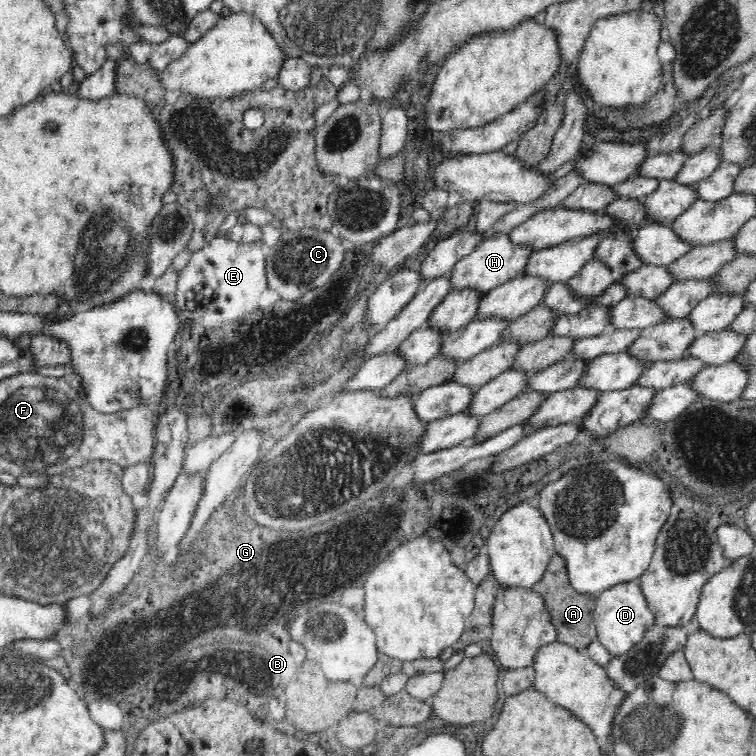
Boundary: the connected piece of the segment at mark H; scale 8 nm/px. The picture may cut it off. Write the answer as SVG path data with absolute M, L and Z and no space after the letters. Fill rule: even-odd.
M494 232L486 242L478 245L468 256L461 258L454 266L452 273L452 288L463 289L472 287L484 293L495 289L515 276L521 275L528 258L532 256L534 247L528 243L516 243L506 232Z

